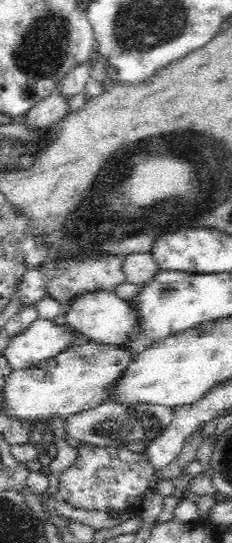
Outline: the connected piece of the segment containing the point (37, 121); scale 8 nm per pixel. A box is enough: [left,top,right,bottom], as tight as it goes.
[21,85,70,129]

